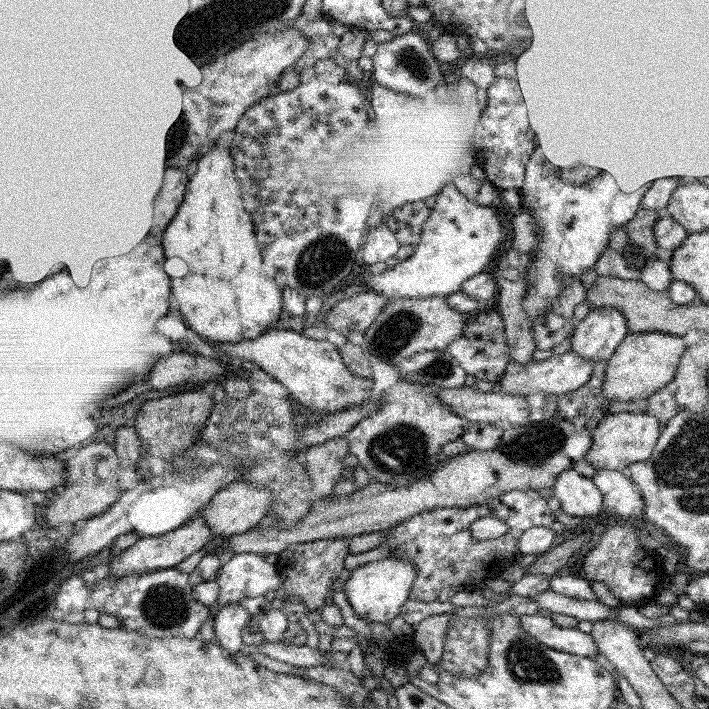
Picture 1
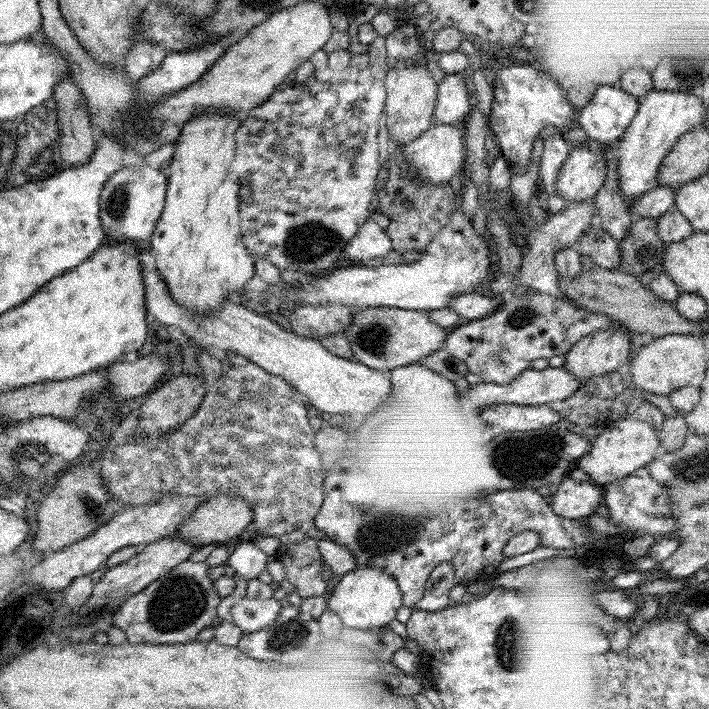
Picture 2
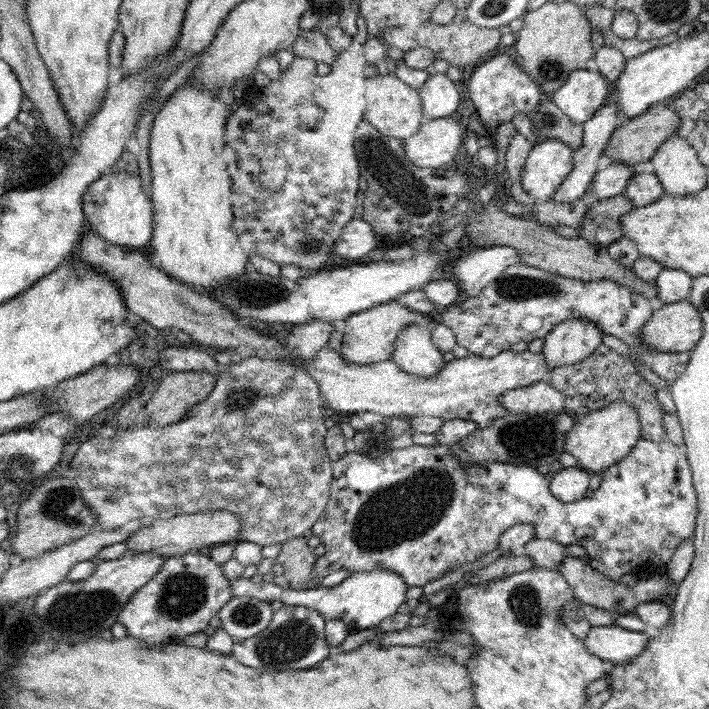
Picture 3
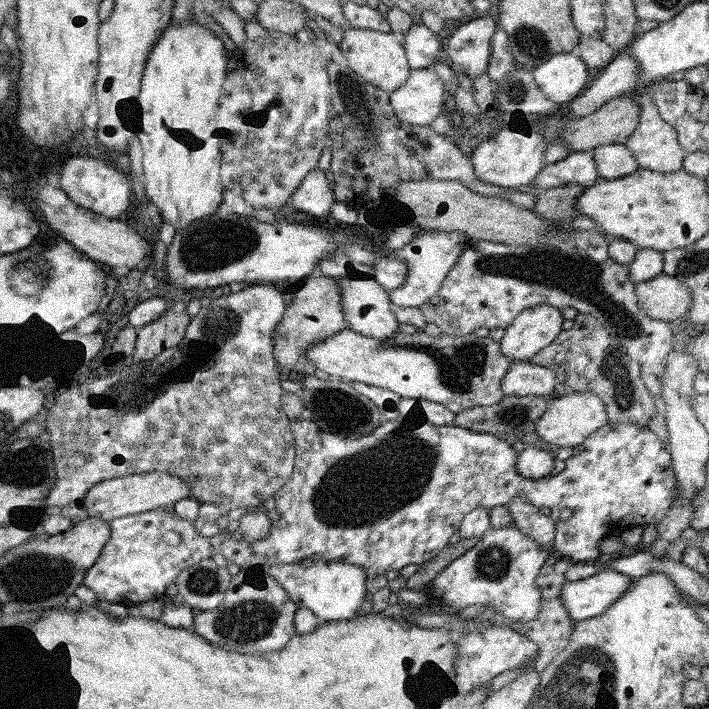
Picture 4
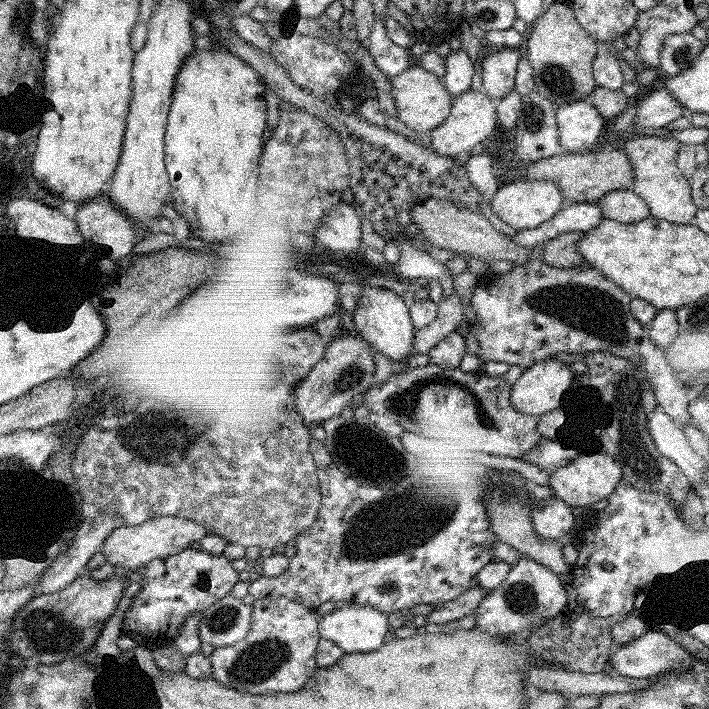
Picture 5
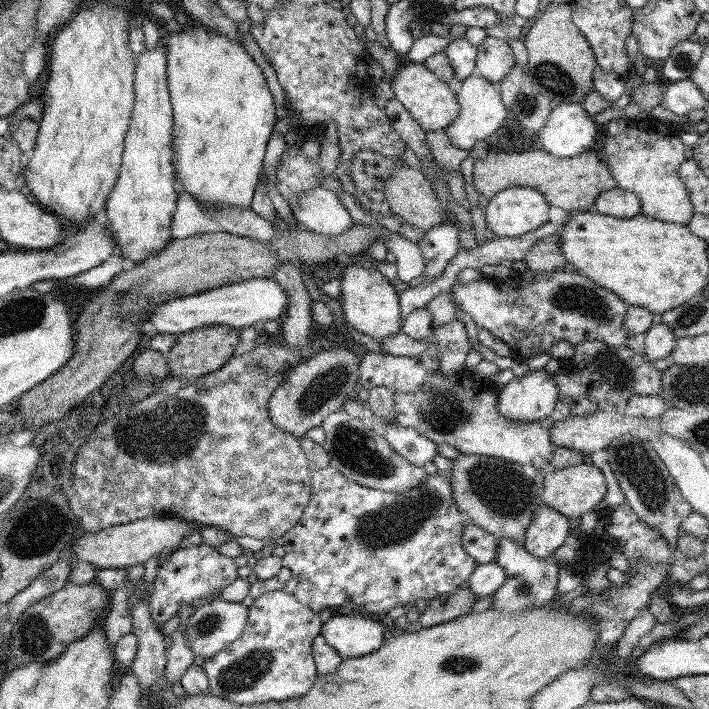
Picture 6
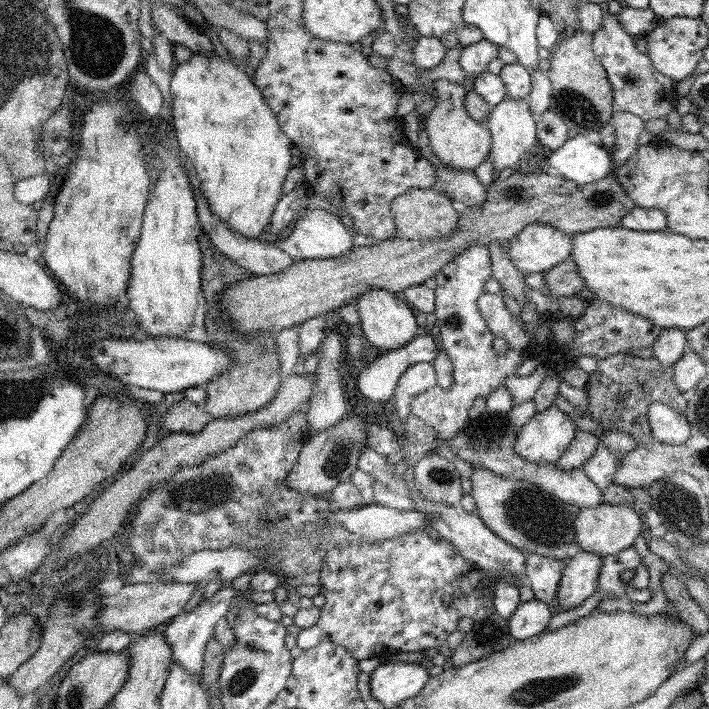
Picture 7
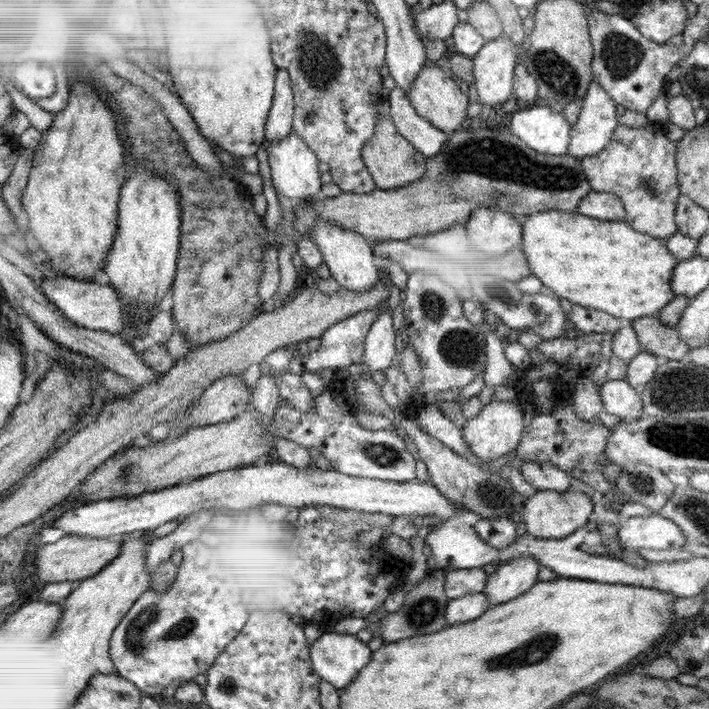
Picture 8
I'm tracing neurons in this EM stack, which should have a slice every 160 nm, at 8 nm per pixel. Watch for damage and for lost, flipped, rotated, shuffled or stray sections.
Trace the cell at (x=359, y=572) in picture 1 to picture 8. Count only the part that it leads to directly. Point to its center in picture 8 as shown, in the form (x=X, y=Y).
(x=337, y=659)

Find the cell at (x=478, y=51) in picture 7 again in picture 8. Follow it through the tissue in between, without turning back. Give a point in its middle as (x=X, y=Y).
(x=436, y=23)

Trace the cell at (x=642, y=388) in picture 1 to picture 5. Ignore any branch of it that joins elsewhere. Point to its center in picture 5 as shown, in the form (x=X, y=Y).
(x=703, y=353)

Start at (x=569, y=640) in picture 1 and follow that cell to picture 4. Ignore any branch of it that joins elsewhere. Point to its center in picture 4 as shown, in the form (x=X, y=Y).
(x=586, y=599)

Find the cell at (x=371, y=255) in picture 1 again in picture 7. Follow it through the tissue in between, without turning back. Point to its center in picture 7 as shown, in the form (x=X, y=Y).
(x=318, y=236)

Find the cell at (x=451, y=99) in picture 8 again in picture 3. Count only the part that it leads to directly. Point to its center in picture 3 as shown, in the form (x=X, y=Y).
(x=394, y=110)

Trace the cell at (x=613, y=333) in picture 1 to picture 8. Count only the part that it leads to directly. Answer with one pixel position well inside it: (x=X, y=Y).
(x=496, y=431)

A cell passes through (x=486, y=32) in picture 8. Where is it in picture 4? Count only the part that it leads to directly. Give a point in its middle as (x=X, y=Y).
(x=469, y=46)

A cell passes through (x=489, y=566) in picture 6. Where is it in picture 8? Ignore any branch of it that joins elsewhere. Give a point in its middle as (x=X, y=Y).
(x=470, y=607)

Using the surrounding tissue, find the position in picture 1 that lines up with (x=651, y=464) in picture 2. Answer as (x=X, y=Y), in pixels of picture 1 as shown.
(x=646, y=463)

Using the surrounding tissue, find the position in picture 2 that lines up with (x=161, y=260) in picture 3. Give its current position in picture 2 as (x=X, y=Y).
(x=162, y=255)

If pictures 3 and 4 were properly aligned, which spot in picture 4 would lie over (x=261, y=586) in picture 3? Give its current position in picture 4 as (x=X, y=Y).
(x=226, y=551)

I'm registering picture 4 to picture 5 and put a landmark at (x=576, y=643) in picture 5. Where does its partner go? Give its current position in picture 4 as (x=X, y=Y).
(x=546, y=591)

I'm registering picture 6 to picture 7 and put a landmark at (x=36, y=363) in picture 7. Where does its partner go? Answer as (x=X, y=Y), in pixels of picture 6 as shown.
(x=4, y=298)

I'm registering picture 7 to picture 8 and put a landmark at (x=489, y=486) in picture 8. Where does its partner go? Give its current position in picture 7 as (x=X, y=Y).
(x=528, y=505)

